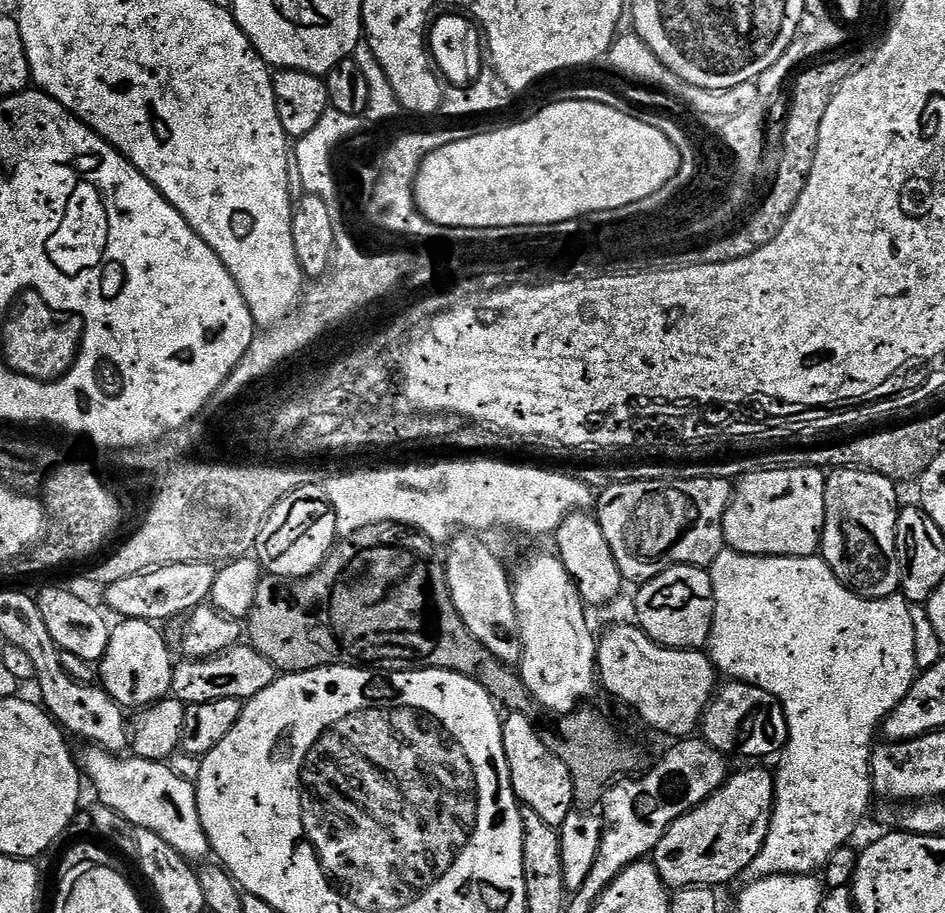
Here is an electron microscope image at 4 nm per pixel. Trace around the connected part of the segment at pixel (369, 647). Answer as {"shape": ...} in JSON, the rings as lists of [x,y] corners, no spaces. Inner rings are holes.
{"shape":[[[364,532],[343,537],[325,560],[324,567],[303,580],[283,580],[280,576],[265,575],[258,586],[252,611],[246,617],[246,636],[251,647],[270,658],[270,662],[284,674],[328,668],[332,664],[450,670],[478,682],[497,705],[504,707],[505,704],[508,712],[532,716],[538,705],[530,690],[526,690],[519,671],[490,654],[459,617],[445,569],[439,563],[431,564],[426,557],[408,548],[368,548],[364,552],[364,538]]]}

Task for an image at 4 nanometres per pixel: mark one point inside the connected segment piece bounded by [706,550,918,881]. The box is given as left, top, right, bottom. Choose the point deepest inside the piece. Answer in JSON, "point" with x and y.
{"point":[838,664]}

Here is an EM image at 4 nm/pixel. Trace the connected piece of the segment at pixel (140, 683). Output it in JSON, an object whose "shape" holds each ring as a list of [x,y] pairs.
{"shape":[[[125,618],[119,623],[112,628],[106,654],[98,661],[98,680],[109,698],[121,708],[143,710],[171,693],[174,659],[155,623]]]}

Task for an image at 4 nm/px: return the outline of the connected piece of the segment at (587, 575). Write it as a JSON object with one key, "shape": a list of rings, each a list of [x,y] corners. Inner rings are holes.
{"shape":[[[581,510],[572,512],[558,526],[554,534],[556,540],[555,555],[560,557],[566,566],[570,578],[578,586],[580,597],[585,605],[600,608],[608,604],[620,592],[620,587],[626,584],[624,575],[618,570],[618,562],[614,562],[614,554],[610,554],[610,542],[606,542],[606,534],[602,534],[602,526],[595,515]]]}

